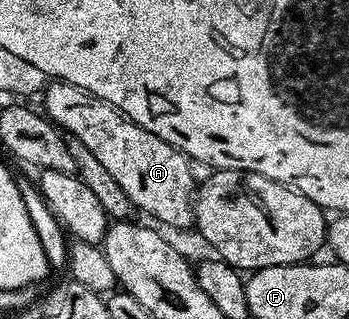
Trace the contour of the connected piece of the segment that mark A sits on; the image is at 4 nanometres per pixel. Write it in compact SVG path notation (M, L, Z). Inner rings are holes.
M54 79L47 84L40 100L46 104L45 116L63 134L76 136L96 155L97 162L115 177L135 210L143 209L148 216L155 217L159 226L171 224L189 229L194 225L196 180L190 170L191 158L125 117L104 99L84 91L84 87Z

